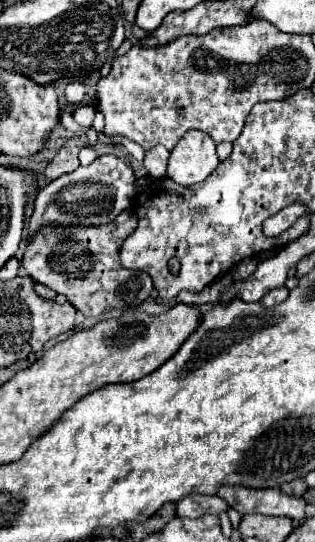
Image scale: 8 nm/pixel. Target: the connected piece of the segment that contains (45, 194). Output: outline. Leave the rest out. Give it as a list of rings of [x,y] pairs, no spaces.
[[[100,155],[88,167],[78,167],[70,175],[50,181],[38,191],[34,215],[30,219],[30,237],[46,223],[56,225],[108,225],[118,213],[134,203],[134,169],[116,155]]]

